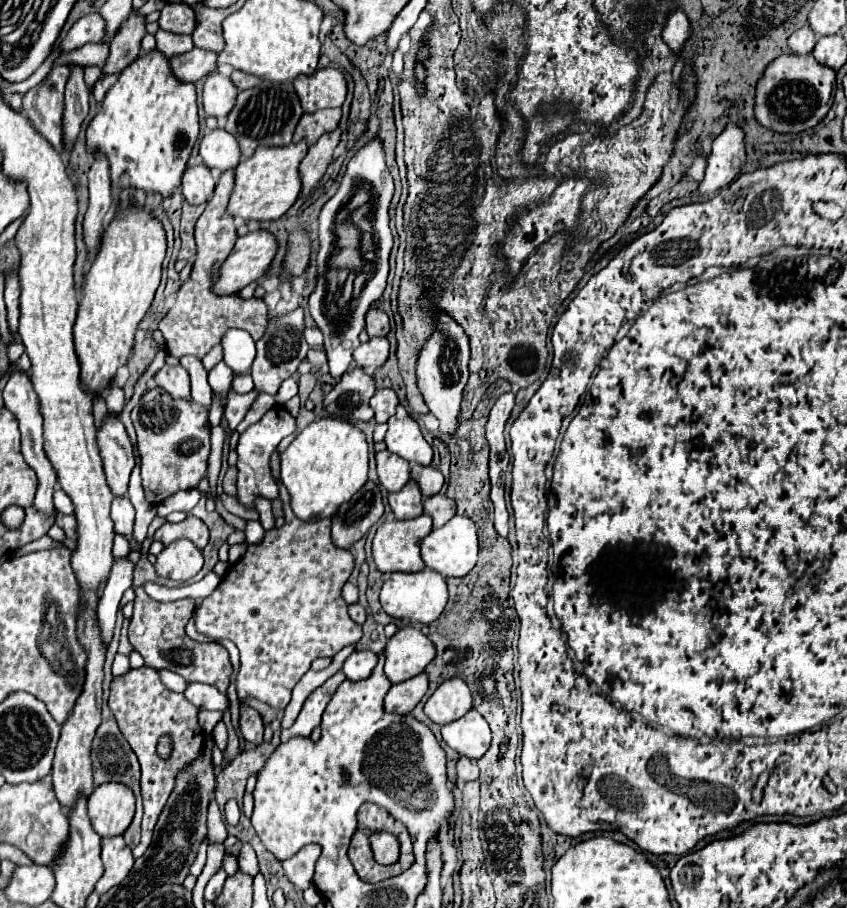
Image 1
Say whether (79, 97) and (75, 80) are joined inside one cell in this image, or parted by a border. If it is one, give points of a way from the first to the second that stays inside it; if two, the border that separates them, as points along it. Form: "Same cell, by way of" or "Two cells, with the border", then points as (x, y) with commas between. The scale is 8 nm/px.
Same cell, by way of (80, 90)

